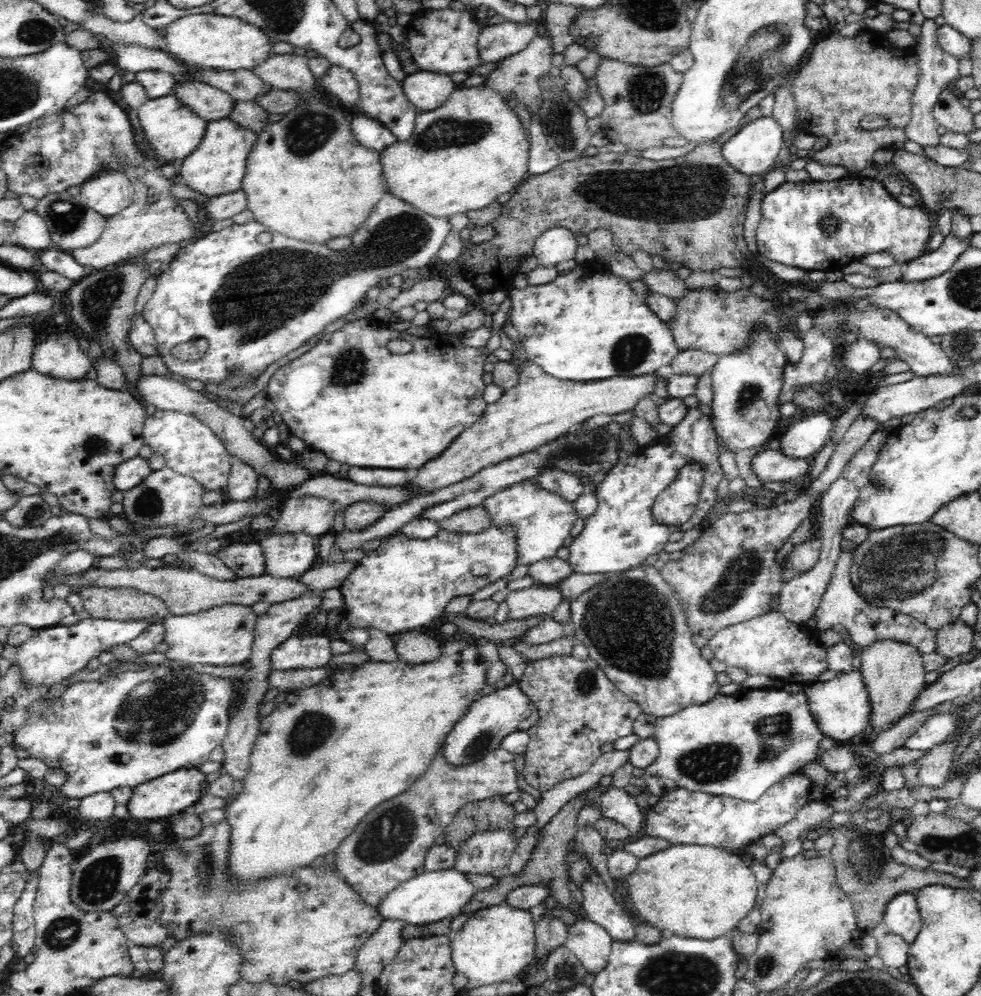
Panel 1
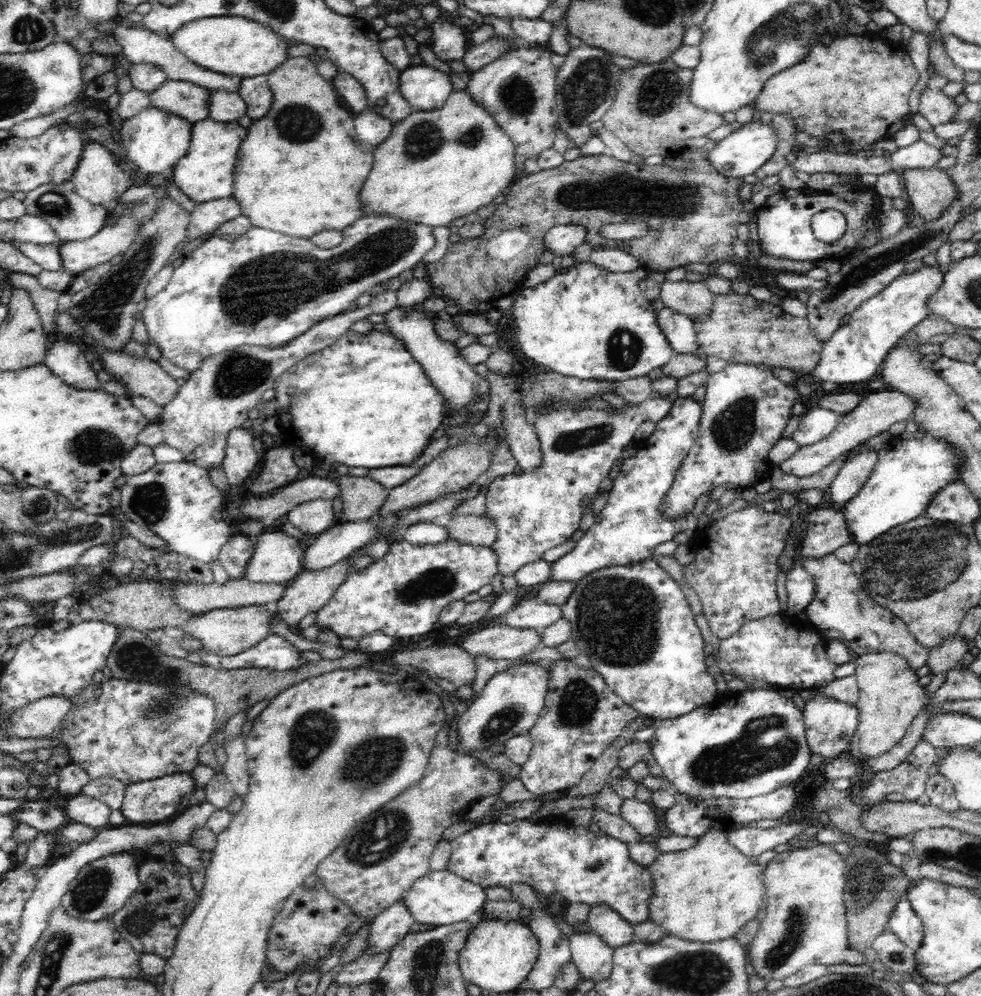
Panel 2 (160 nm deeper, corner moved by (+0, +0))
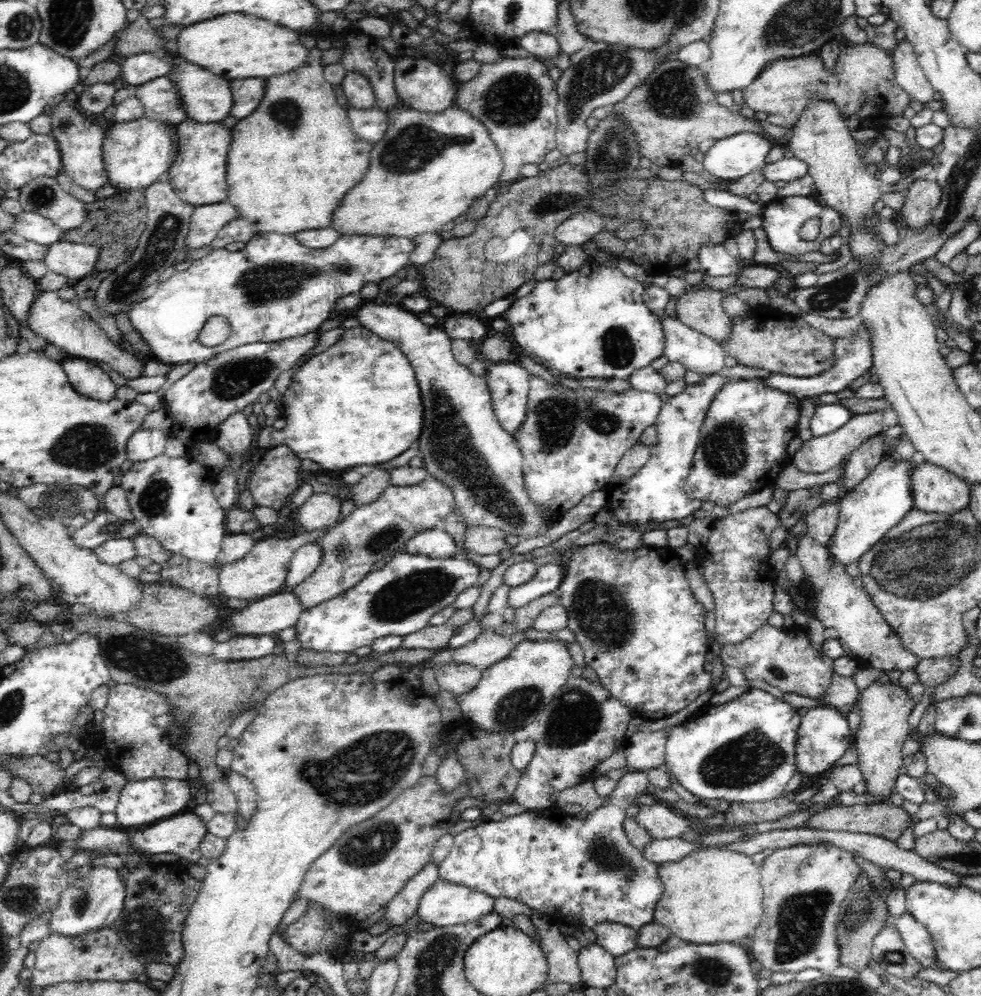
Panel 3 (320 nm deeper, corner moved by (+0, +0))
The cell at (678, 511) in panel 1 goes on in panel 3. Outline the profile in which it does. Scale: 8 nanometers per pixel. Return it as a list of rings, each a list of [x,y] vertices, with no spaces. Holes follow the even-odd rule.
[[[726,380],[710,402],[701,436],[684,484],[688,498],[730,507],[743,497],[775,484],[790,463],[787,448],[799,436],[800,399],[770,388],[764,380]]]

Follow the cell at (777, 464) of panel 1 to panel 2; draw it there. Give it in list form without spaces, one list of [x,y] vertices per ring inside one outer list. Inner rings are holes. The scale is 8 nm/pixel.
[[[893,389],[872,391],[863,400],[859,401],[850,412],[841,415],[840,422],[830,436],[812,446],[800,448],[791,458],[788,458],[780,465],[773,464],[771,474],[776,468],[780,468],[785,474],[792,476],[812,476],[832,464],[839,456],[857,448],[869,438],[876,437],[882,432],[887,432],[892,424],[908,420],[910,414],[913,413],[914,407],[917,407],[917,400],[914,400],[913,396],[909,396],[909,393],[898,392]]]

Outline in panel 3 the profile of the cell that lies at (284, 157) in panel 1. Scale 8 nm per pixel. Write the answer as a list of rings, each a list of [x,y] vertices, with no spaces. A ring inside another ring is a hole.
[[[319,44],[311,48],[308,54],[306,64],[299,65],[298,68],[292,72],[280,74],[280,76],[270,76],[266,79],[266,94],[262,98],[260,106],[256,110],[246,116],[246,118],[239,119],[239,121],[231,128],[232,142],[229,146],[227,154],[227,201],[235,206],[237,214],[244,220],[251,222],[257,233],[276,232],[282,235],[295,236],[300,232],[306,230],[319,230],[330,226],[332,223],[332,212],[338,206],[338,202],[344,198],[344,194],[354,188],[354,184],[358,184],[364,176],[366,176],[366,168],[370,164],[370,150],[372,150],[372,143],[368,140],[361,139],[356,132],[352,130],[352,125],[349,121],[349,114],[346,108],[338,105],[336,95],[334,93],[334,85],[326,80],[323,73],[323,64],[320,62],[322,58],[323,45]]]

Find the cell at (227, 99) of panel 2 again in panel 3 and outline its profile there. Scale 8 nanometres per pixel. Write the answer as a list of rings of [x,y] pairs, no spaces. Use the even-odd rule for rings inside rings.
[[[175,42],[169,43],[165,50],[175,58],[167,75],[174,81],[176,91],[180,95],[180,107],[185,110],[187,118],[204,124],[220,123],[226,116],[230,116],[230,109],[234,106],[234,98],[229,80],[182,58],[182,55],[178,54],[178,47]]]

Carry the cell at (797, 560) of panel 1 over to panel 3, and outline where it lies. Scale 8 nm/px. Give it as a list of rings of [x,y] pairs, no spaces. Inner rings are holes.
[[[836,502],[818,506],[813,512],[806,515],[806,534],[810,535],[815,542],[826,546],[836,530],[839,511],[839,504]]]

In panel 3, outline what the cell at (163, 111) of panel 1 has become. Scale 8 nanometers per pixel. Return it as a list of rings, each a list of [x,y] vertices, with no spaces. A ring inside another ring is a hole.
[[[150,117],[138,120],[114,123],[105,131],[102,152],[105,159],[105,171],[109,175],[110,186],[119,191],[145,190],[158,181],[164,172],[169,172],[178,156],[178,135],[174,124]]]

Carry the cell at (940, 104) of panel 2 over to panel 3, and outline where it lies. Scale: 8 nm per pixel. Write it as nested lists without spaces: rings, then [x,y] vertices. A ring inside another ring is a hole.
[[[906,40],[901,41],[891,50],[891,53],[900,88],[906,91],[911,99],[924,106],[934,101],[937,95],[917,63],[918,59],[912,44]]]

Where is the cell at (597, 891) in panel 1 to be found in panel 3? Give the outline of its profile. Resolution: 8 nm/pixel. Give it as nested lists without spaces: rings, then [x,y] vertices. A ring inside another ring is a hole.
[[[602,922],[593,931],[598,938],[597,944],[614,958],[637,948],[637,931],[626,925]]]

